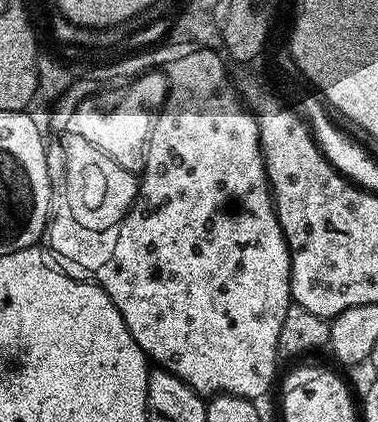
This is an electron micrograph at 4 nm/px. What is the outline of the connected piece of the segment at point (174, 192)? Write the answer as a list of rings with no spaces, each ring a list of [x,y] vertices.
[[[210,46],[191,49],[188,55],[179,55],[168,67],[165,74],[169,84],[167,100],[159,108],[152,124],[151,135],[147,138],[147,150],[143,161],[138,191],[127,215],[110,231],[103,231],[101,237],[91,237],[93,241],[79,241],[77,235],[61,235],[61,231],[46,231],[45,243],[50,249],[57,249],[63,257],[60,271],[69,277],[82,279],[84,283],[95,283],[117,305],[133,341],[146,353],[148,360],[156,368],[181,377],[199,395],[240,395],[252,401],[259,398],[271,387],[275,379],[275,363],[280,362],[277,337],[281,337],[281,325],[285,313],[293,305],[291,297],[291,254],[275,212],[275,201],[271,194],[271,184],[267,181],[267,167],[263,163],[263,150],[259,144],[259,126],[254,115],[237,94],[237,87],[227,76],[224,56],[211,51]]]

